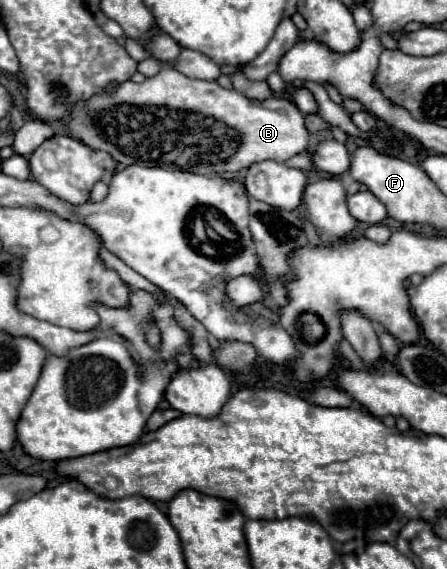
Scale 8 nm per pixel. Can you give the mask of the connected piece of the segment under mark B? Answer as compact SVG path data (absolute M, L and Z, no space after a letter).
M163 68L159 74L147 78L141 84L125 80L123 84L117 84L111 94L91 96L87 104L75 104L75 108L71 108L71 116L67 116L65 128L73 138L81 140L93 150L111 154L113 160L123 166L159 166L203 176L217 172L239 172L241 168L261 160L285 162L291 156L303 152L309 140L303 114L287 98L273 96L263 102L251 100L237 90L219 86L217 82L187 78L175 68Z

